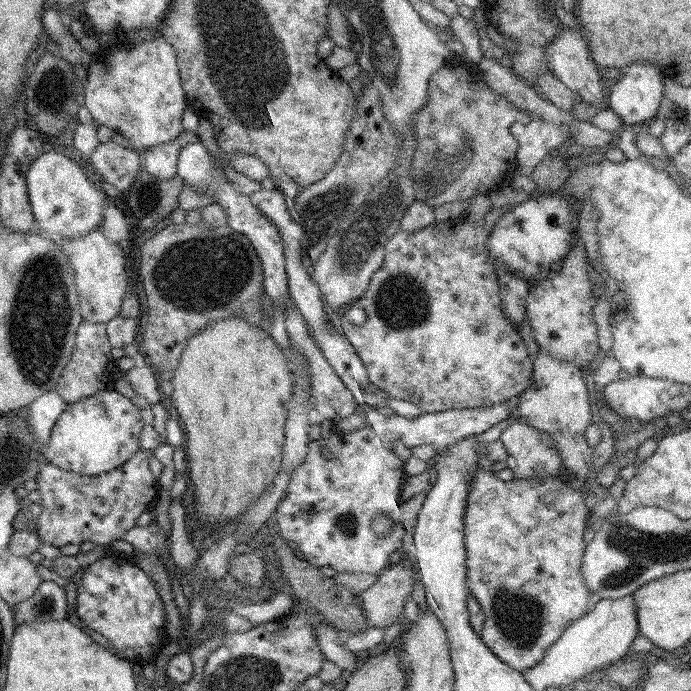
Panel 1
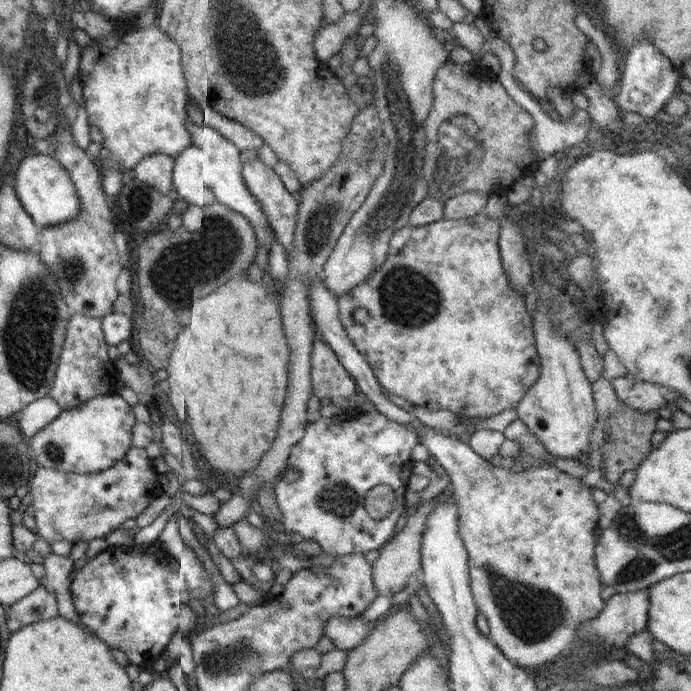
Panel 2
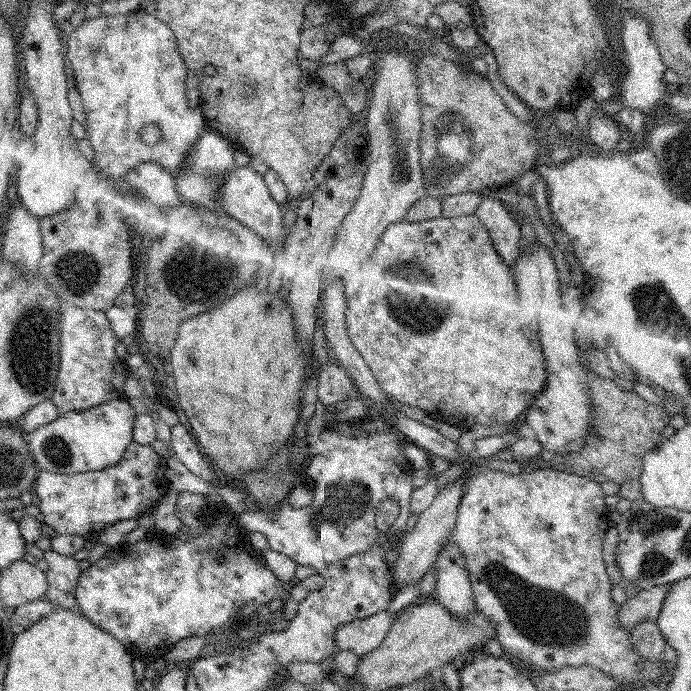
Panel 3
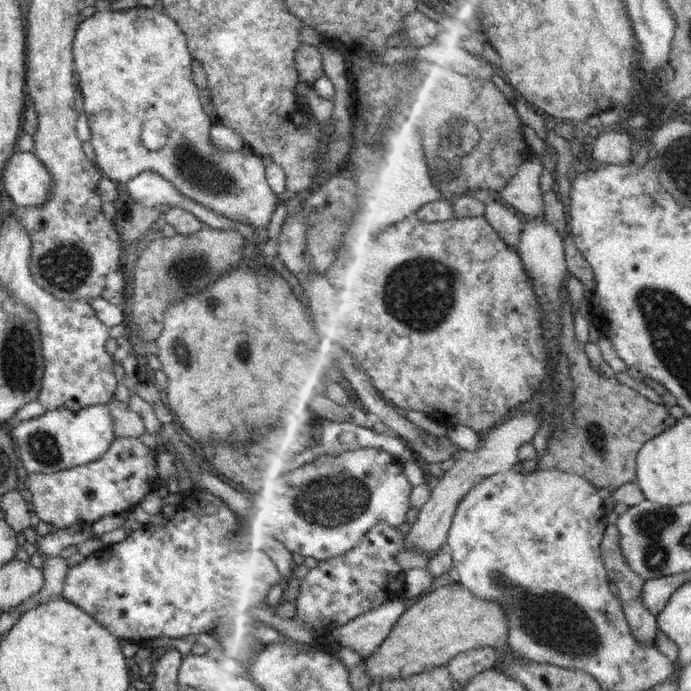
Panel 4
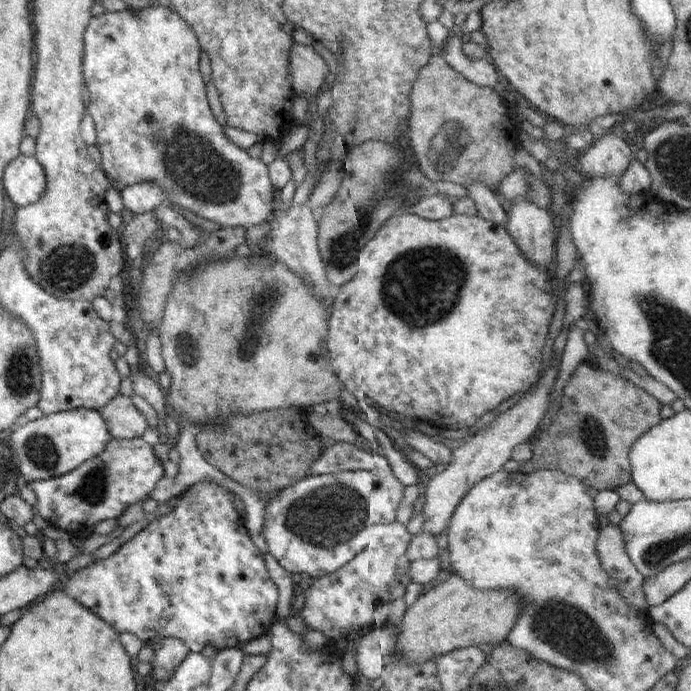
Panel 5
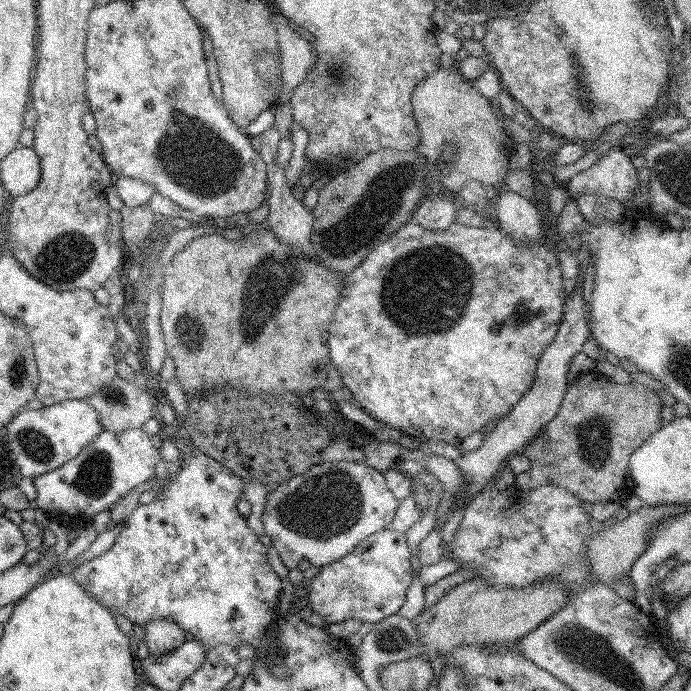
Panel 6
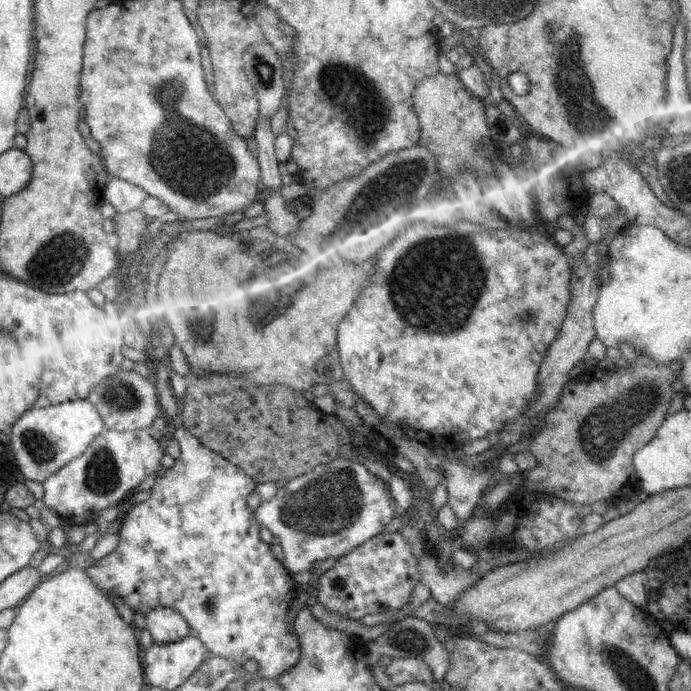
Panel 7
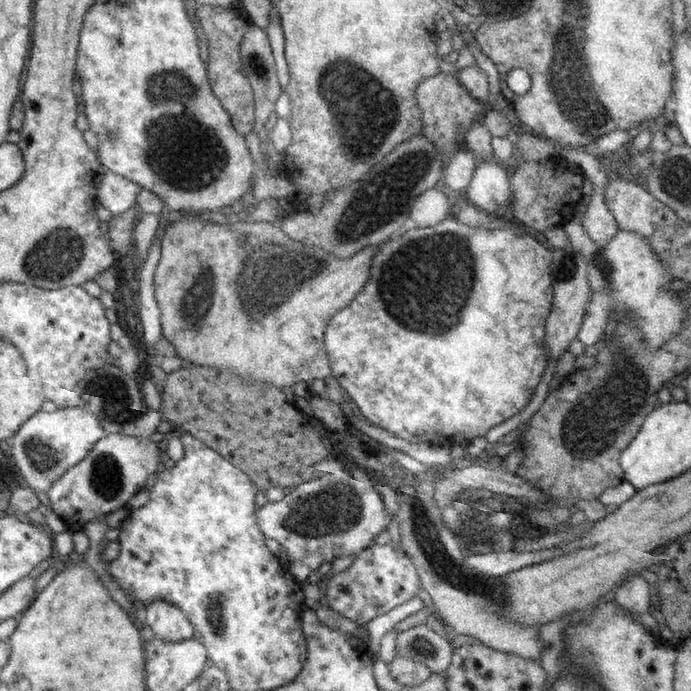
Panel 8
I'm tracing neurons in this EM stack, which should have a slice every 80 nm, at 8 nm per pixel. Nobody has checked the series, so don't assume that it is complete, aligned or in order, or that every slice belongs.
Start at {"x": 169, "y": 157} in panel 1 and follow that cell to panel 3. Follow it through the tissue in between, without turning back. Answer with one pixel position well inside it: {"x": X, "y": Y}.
{"x": 157, "y": 185}

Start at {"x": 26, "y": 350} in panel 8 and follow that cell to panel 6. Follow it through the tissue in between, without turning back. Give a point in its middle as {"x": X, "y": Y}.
{"x": 74, "y": 338}

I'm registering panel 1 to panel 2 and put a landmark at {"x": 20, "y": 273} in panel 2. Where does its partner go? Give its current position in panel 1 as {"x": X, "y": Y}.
{"x": 24, "y": 272}

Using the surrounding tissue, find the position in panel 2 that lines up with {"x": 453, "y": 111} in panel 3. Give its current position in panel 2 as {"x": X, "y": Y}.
{"x": 460, "y": 110}

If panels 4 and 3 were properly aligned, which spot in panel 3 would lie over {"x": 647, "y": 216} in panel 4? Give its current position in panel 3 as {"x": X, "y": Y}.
{"x": 637, "y": 212}

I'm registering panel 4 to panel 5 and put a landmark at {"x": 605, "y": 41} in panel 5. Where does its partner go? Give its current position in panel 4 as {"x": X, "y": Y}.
{"x": 609, "y": 43}

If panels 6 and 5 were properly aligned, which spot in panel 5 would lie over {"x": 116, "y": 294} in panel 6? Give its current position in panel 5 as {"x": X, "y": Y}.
{"x": 117, "y": 303}

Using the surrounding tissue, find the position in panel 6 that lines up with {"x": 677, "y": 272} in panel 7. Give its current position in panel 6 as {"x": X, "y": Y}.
{"x": 671, "y": 274}

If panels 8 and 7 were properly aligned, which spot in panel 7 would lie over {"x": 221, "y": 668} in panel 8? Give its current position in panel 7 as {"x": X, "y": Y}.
{"x": 218, "y": 663}

